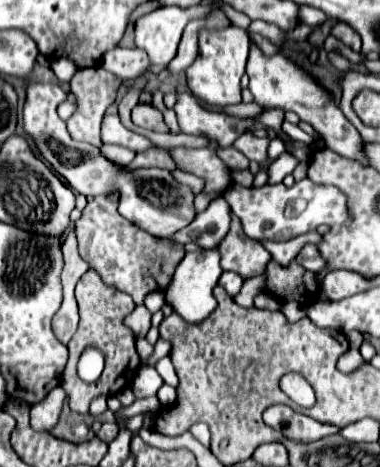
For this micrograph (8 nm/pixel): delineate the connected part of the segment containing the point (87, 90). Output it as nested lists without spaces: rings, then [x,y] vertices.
[[[90,67],[90,69],[80,69],[72,81],[70,81],[70,91],[76,95],[78,99],[78,109],[76,113],[66,121],[70,135],[76,141],[86,141],[92,143],[96,147],[102,147],[102,139],[100,139],[100,127],[102,127],[102,115],[108,109],[108,105],[114,101],[116,97],[116,89],[120,87],[122,79],[118,79],[116,75],[108,73],[102,67]]]

